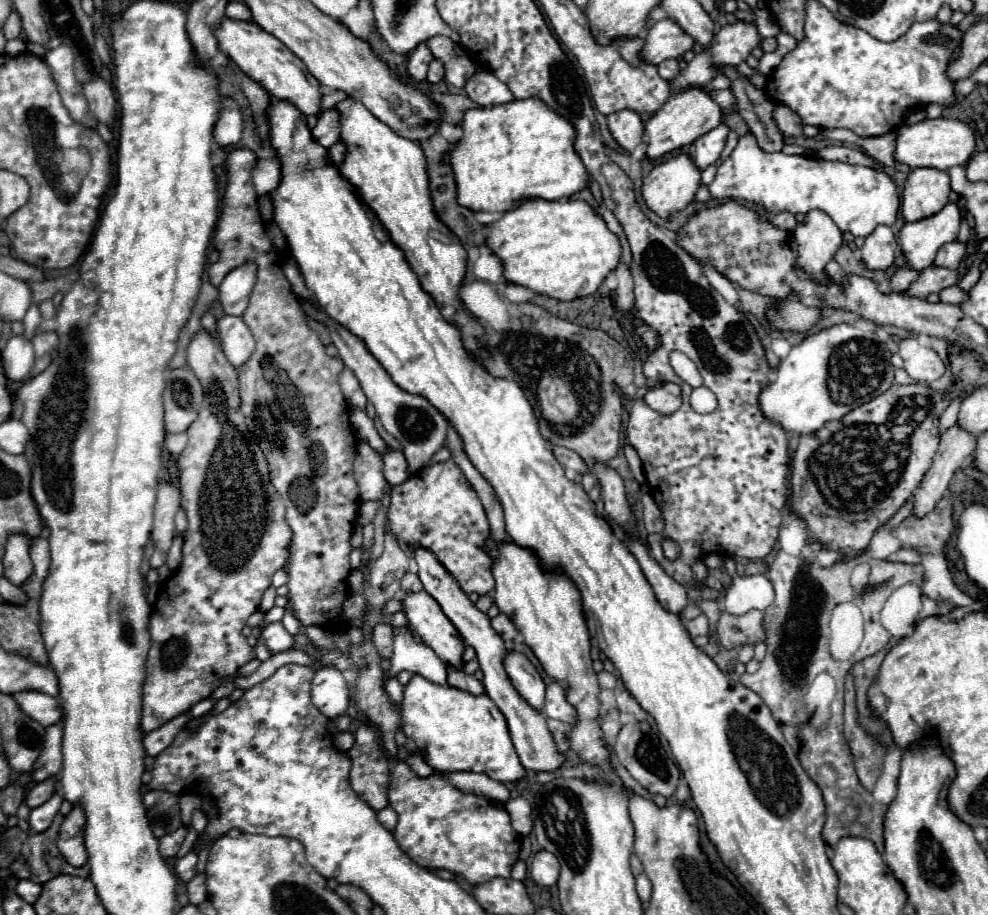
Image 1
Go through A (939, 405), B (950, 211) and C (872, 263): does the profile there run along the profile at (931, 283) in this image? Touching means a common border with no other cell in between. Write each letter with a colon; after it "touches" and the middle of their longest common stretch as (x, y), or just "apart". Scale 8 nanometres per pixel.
A: apart
B: touches (926, 267)
C: apart

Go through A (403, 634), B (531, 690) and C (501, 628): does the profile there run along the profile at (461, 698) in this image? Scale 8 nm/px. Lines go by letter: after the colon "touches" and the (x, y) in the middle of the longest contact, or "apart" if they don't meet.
A: touches (430, 680)
B: apart
C: apart

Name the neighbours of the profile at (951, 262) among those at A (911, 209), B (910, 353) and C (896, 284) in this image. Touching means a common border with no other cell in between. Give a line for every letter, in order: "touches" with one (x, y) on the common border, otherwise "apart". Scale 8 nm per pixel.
A: apart
B: apart
C: apart

